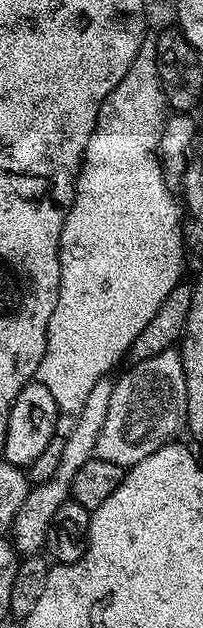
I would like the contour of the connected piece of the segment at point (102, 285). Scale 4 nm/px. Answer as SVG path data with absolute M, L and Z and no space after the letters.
M152 37L141 39L141 47L135 56L135 60L127 68L127 76L119 80L119 84L109 94L108 98L99 108L97 113L97 126L91 132L91 140L85 149L85 156L81 160L81 172L77 175L77 188L73 191L73 203L69 205L69 211L63 224L63 232L59 236L59 264L61 265L61 279L59 280L59 296L55 304L55 312L51 312L51 320L47 324L47 336L45 337L45 355L37 369L37 378L45 384L45 393L68 416L76 416L83 408L87 395L100 378L110 373L109 369L126 357L132 342L149 321L160 310L165 297L171 292L174 285L182 281L181 273L185 270L185 234L181 231L182 207L178 199L173 199L174 191L165 183L165 174L161 171L161 159L159 147L161 144L161 127L167 117L165 94L161 90L161 81L157 75L157 44Z

